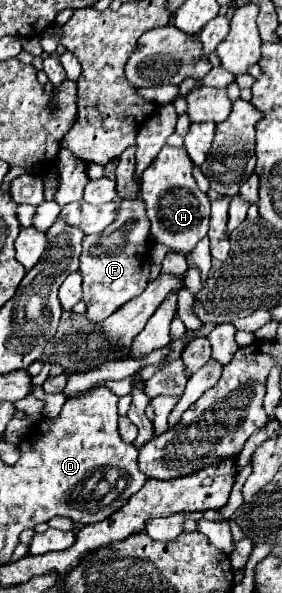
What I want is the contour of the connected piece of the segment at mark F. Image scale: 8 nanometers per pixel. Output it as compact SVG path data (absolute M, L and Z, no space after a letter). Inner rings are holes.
M121 199L115 209L115 221L101 233L85 235L83 237L83 251L81 251L81 267L79 273L83 277L83 301L87 305L87 319L99 323L115 313L121 305L129 299L141 295L149 281L149 247L151 247L151 233L149 233L149 219L143 199ZM113 233L125 233L125 241L121 247L113 245Z

